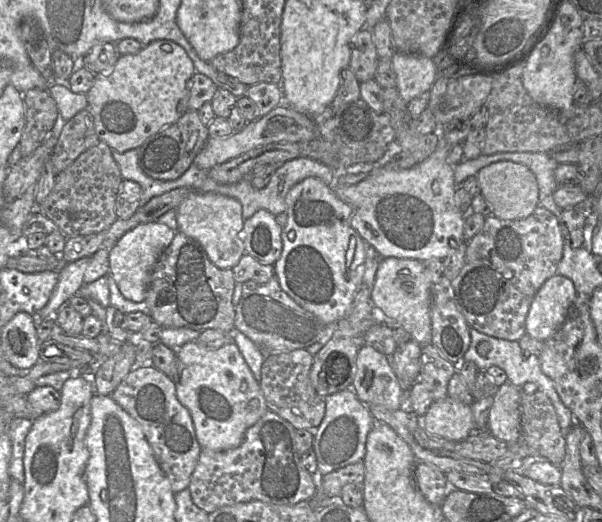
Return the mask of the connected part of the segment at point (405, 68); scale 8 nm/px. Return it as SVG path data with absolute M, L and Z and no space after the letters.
M395 52L391 58L391 63L396 74L396 89L406 103L429 91L438 78L438 72L433 60L420 54Z

